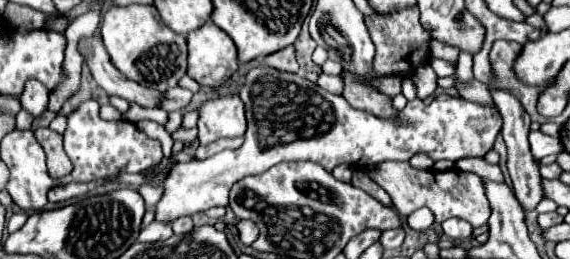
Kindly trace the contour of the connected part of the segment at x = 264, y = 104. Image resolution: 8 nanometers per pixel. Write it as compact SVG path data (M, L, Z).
M267 65L253 67L247 77L245 85L239 93L241 101L245 103L247 111L247 133L245 143L237 151L221 151L215 157L209 157L205 161L189 161L179 163L171 169L169 177L163 183L163 197L155 207L155 221L161 223L173 223L179 217L191 217L195 213L203 213L211 207L227 207L229 203L229 189L235 181L257 175L267 171L269 167L283 163L283 161L313 161L329 169L329 173L337 165L357 165L357 167L369 167L383 161L409 161L417 153L425 153L433 161L459 161L469 157L485 157L487 151L491 151L497 133L501 131L501 115L497 109L471 103L463 97L451 97L447 93L437 95L429 105L425 105L421 99L413 99L407 103L407 107L399 113L399 123L393 123L391 119L379 119L373 117L367 111L353 109L343 95L333 95L325 89L321 89L317 83L297 75L297 73L281 73L277 69L267 69Z

